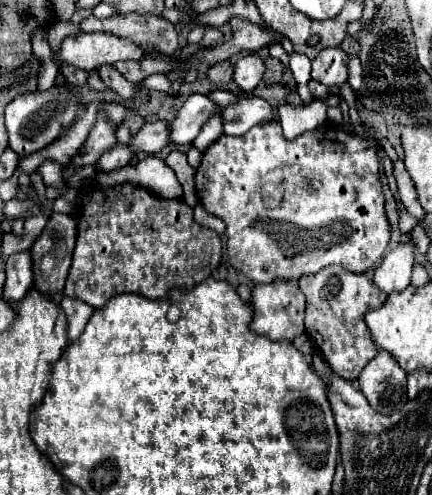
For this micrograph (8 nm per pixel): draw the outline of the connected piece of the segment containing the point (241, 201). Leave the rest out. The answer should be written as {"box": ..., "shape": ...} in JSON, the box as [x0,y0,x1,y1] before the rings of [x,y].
{"box":[197,119,391,285],"shape":[[[275,119],[265,123],[265,125],[255,125],[251,131],[247,131],[241,137],[233,137],[233,135],[225,135],[223,133],[203,153],[201,167],[197,169],[197,195],[199,195],[199,201],[203,203],[203,207],[207,211],[215,213],[217,217],[221,217],[225,221],[225,225],[227,225],[227,255],[229,255],[229,263],[237,271],[241,271],[245,277],[249,277],[255,285],[273,283],[275,277],[281,277],[285,281],[297,281],[301,275],[311,275],[311,273],[319,271],[321,267],[327,267],[327,265],[341,265],[341,267],[345,267],[345,269],[349,269],[353,273],[365,273],[385,253],[385,247],[387,247],[389,237],[391,237],[391,223],[389,223],[387,213],[385,213],[385,195],[383,195],[381,165],[379,165],[377,147],[367,143],[361,135],[345,133],[341,123],[335,123],[335,121],[329,121],[329,119],[323,125],[319,125],[317,129],[307,131],[307,133],[299,135],[293,141],[283,137],[283,129],[281,129],[279,121],[275,121]]]}

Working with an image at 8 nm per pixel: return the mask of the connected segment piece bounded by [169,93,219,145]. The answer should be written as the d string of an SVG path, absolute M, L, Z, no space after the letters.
M199 93L191 95L183 103L177 117L169 123L169 143L177 143L177 145L193 143L203 123L215 113L215 109L219 107L209 97L199 95Z

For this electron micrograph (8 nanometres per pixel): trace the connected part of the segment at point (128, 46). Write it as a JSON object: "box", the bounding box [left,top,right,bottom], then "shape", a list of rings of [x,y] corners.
{"box":[53,33,147,69],"shape":[[[77,33],[63,41],[61,51],[53,53],[57,65],[69,63],[79,69],[97,69],[103,63],[117,63],[121,59],[141,61],[147,53],[133,41],[111,33]]]}

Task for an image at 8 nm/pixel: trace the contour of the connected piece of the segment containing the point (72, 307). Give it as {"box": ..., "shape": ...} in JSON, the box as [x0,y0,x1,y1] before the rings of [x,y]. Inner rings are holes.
{"box":[61,295,93,341],"shape":[[[63,295],[63,299],[61,299],[61,307],[69,321],[69,341],[75,341],[81,335],[81,331],[85,329],[87,321],[93,313],[93,307],[75,297],[67,297],[67,295]]]}

